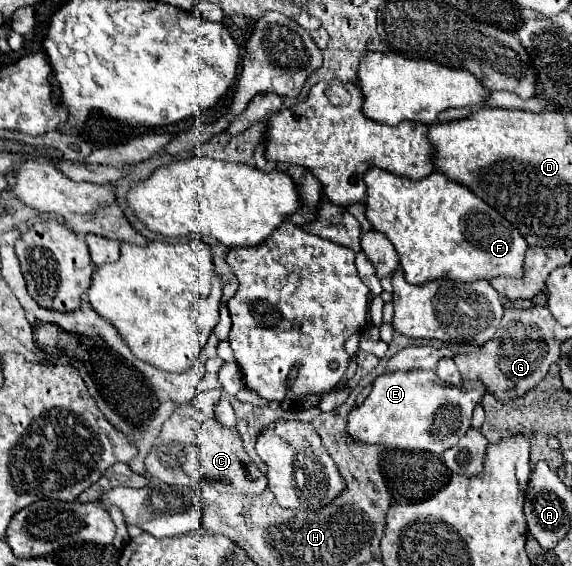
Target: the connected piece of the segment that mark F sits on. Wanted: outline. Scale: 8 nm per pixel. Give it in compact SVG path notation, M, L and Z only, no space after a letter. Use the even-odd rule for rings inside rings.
M376 166L364 174L364 182L368 186L366 216L372 222L372 228L384 232L394 244L400 266L404 268L404 278L410 284L424 284L438 278L458 282L492 280L498 276L520 278L524 274L524 254L528 244L504 216L492 210L492 206L472 194L472 190L468 190L464 184L448 180L442 172L432 172L422 180L412 180L380 170Z

